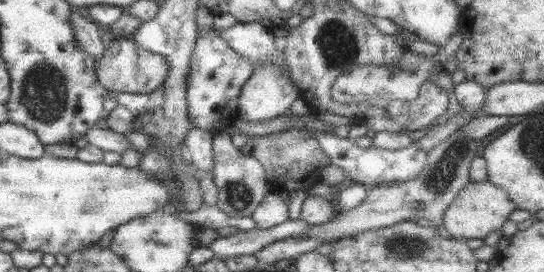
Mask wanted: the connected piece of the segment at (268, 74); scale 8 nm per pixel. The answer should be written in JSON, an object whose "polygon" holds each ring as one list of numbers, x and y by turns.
{"polygon":[[273,63,259,65,257,69,252,69,237,96,236,118,255,123,271,120,287,112,291,102,298,97,298,88,293,85,285,68,279,68]]}

